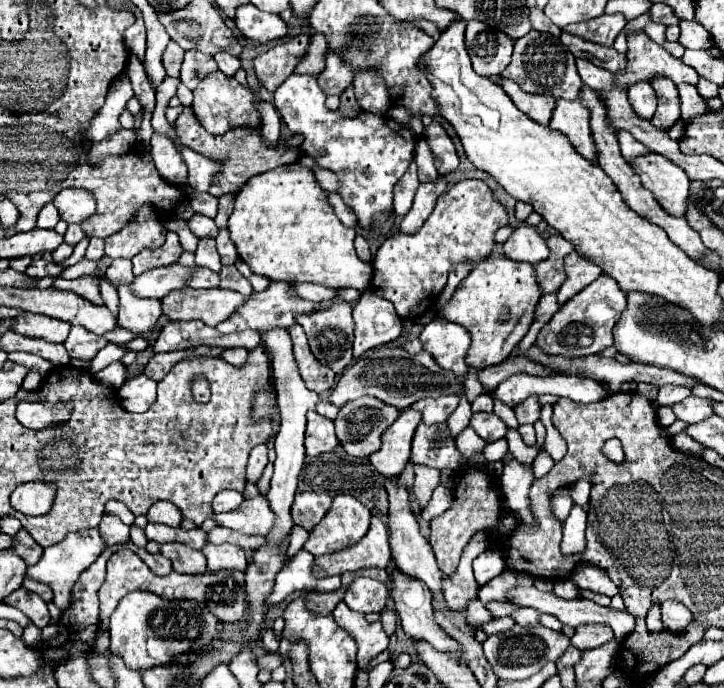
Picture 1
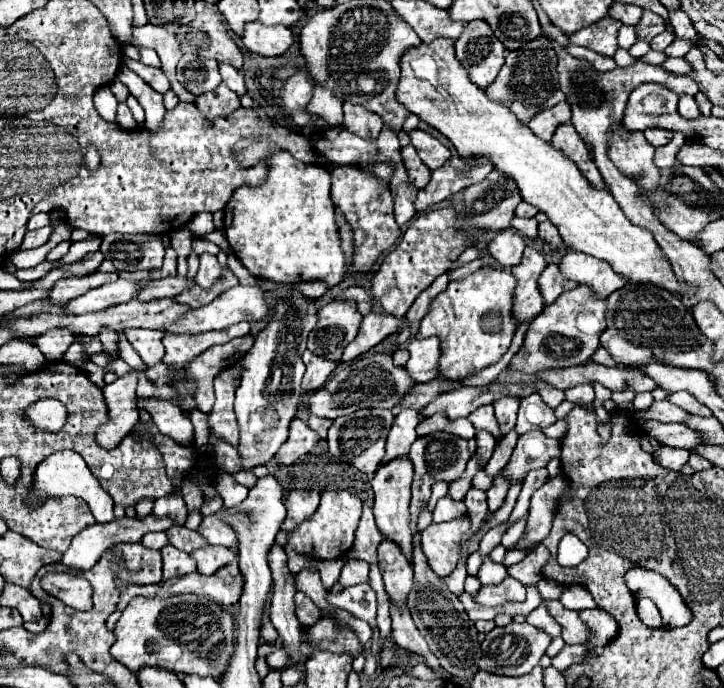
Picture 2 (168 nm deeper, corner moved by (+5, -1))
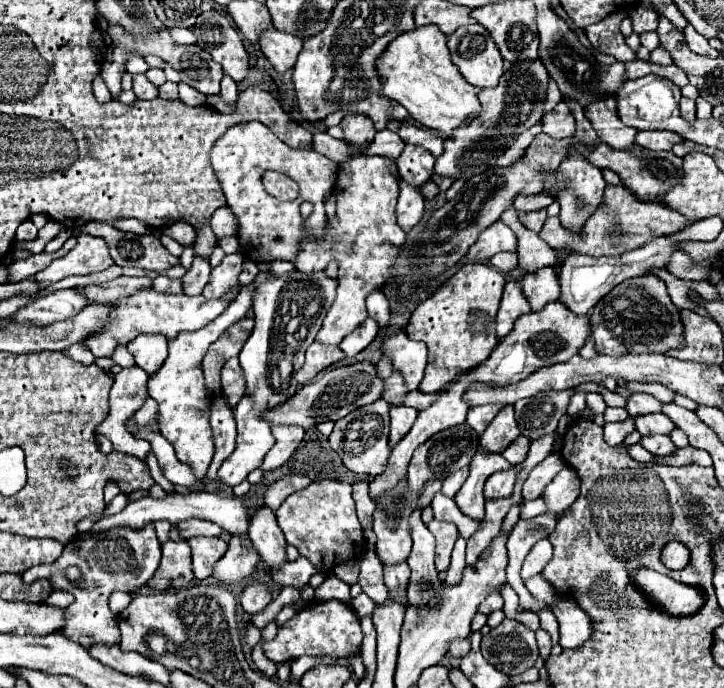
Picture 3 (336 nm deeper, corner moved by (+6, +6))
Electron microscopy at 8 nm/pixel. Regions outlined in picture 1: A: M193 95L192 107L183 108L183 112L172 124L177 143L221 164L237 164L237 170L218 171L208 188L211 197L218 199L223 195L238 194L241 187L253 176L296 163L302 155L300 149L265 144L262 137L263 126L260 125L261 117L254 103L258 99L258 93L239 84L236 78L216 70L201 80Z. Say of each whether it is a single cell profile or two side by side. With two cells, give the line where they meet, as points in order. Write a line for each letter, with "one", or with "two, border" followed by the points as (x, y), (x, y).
A: two, border (192, 107), (192, 112), (200, 125), (212, 134), (222, 134), (232, 127), (260, 126)

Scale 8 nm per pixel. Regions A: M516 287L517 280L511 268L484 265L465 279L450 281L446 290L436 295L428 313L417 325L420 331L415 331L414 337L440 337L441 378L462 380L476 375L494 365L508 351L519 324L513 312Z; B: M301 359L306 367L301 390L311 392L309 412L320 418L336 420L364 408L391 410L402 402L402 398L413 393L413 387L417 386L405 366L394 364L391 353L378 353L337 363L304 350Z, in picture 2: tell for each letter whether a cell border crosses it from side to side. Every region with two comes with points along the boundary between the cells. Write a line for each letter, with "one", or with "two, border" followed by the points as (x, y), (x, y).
A: one
B: two, border (338, 363), (325, 383), (311, 392)

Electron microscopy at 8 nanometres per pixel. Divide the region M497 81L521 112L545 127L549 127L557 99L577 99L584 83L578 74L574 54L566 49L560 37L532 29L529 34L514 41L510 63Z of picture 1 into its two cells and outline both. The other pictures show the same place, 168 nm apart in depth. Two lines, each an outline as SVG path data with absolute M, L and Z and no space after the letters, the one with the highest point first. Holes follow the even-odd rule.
M532 29L529 34L514 41L510 63L497 79L513 80L526 94L547 95L570 101L580 97L580 88L584 83L578 74L574 54L566 49L560 37Z
M497 79L497 81L521 112L529 119L549 127L557 99L547 95L526 94L513 80Z

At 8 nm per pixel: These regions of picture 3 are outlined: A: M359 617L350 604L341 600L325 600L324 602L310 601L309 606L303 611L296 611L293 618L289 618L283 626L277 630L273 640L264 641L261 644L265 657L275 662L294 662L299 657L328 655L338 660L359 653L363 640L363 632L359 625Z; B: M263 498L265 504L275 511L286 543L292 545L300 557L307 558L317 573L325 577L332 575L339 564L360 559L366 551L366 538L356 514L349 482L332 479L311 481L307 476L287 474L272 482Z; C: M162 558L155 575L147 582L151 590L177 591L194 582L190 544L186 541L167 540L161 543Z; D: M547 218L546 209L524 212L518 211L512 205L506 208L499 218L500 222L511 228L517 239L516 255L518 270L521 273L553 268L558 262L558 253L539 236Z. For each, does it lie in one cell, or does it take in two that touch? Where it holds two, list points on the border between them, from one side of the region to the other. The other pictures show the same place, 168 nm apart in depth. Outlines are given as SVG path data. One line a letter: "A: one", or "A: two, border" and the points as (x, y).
A: one
B: two, border (312, 481), (293, 492), (277, 508), (277, 511)
C: one
D: two, border (518, 211), (517, 217), (528, 228), (538, 233)

